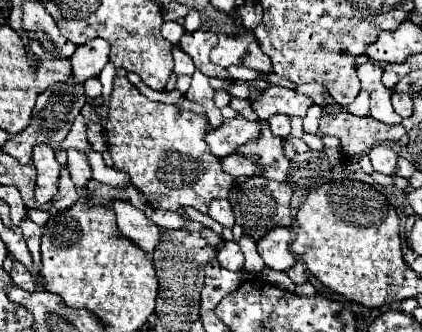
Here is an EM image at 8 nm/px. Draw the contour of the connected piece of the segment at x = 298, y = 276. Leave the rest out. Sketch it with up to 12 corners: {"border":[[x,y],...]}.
{"border":[[302,263],[286,269],[294,283],[306,283],[306,269]]}

